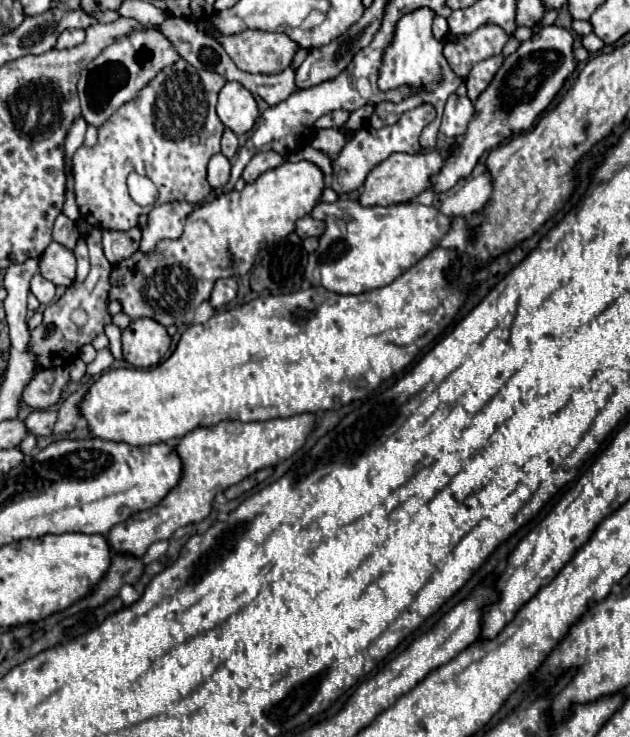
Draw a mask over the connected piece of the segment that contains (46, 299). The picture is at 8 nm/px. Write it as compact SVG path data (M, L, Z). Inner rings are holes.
M36 273L34 277L32 277L32 293L38 297L38 301L40 303L50 303L52 299L54 299L54 291L56 291L56 287L54 287L54 283L52 281L48 281L48 279L44 279L40 273Z

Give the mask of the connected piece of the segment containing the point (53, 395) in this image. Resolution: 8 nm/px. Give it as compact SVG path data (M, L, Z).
M56 367L52 371L40 371L24 387L22 403L34 409L48 409L60 399L62 389L68 385L68 381L70 381L70 375L66 367Z

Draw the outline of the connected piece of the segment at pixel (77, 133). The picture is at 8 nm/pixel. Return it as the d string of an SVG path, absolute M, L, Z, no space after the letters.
M80 117L80 119L76 119L74 121L74 125L72 125L72 129L68 131L68 135L66 135L66 169L70 171L70 165L72 165L72 155L74 155L74 151L82 145L82 141L84 141L84 133L86 133L86 123L84 123L84 119Z

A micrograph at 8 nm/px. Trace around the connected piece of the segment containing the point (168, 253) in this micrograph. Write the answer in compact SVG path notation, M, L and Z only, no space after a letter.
M298 161L298 163L282 163L276 169L264 171L254 183L246 183L242 191L226 191L222 195L216 195L214 199L198 205L184 223L184 233L178 239L162 239L156 249L150 253L142 253L140 249L132 253L128 259L122 259L112 265L110 271L110 301L120 301L122 313L126 313L130 319L136 317L148 317L158 321L164 327L170 325L190 325L194 321L194 307L198 307L202 301L208 299L214 281L220 277L232 277L232 275L244 275L250 271L258 251L274 243L274 239L284 239L294 231L294 223L300 217L310 215L312 207L316 205L316 199L320 199L320 191L324 189L324 175L322 171L310 163L310 161Z

